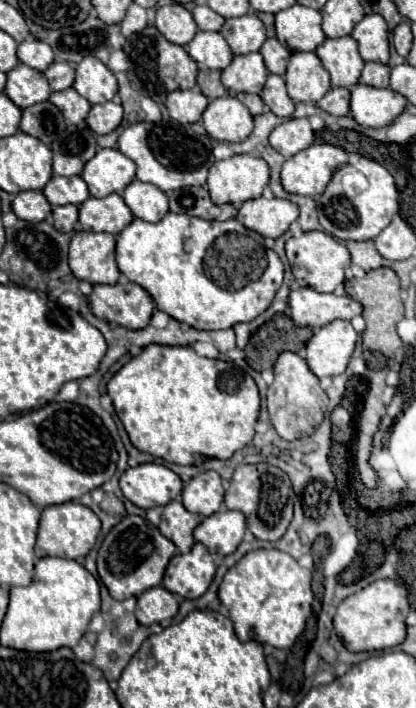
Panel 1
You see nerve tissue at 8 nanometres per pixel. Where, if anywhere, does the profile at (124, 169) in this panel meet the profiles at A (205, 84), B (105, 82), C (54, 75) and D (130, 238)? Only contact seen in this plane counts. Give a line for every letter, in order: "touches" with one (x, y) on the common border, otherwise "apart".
A: apart
B: apart
C: apart
D: apart

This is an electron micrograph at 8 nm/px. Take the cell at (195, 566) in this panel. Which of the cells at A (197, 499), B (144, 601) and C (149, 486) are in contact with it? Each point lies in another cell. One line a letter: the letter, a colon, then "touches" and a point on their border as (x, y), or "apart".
A: apart
B: touches (170, 591)
C: apart

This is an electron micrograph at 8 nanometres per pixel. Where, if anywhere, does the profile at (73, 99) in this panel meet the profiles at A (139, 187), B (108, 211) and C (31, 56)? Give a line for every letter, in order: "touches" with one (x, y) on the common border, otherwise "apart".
A: apart
B: apart
C: apart

